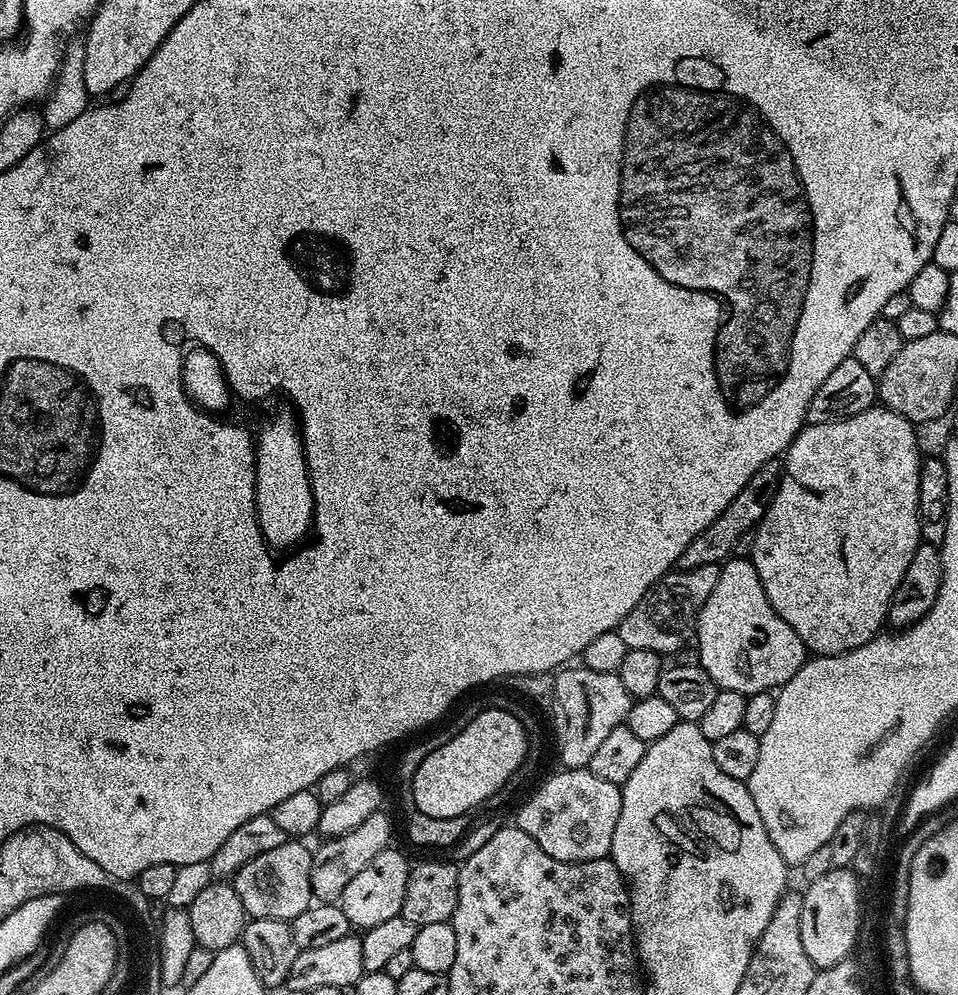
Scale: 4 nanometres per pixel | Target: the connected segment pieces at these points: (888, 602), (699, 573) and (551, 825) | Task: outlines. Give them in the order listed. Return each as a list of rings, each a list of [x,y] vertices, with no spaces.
[[[873,406],[862,410],[862,414],[854,414],[850,418],[842,418],[841,420],[831,420],[830,422],[822,422],[821,424],[808,424],[801,428],[797,436],[792,439],[792,444],[788,451],[782,457],[782,479],[780,482],[780,489],[776,491],[776,497],[770,502],[770,506],[766,510],[766,514],[760,519],[759,524],[755,527],[756,537],[754,538],[754,546],[751,554],[752,565],[754,570],[758,570],[758,578],[762,578],[762,586],[766,590],[766,598],[770,598],[770,606],[774,606],[774,610],[780,617],[788,623],[790,630],[794,630],[794,634],[798,634],[798,638],[802,638],[805,649],[809,653],[817,656],[837,656],[843,652],[849,652],[870,642],[876,636],[881,635],[882,629],[885,627],[888,618],[888,607],[892,605],[894,594],[898,590],[898,586],[902,582],[902,578],[906,574],[906,568],[910,566],[910,560],[914,558],[914,554],[921,546],[920,539],[920,511],[918,510],[918,480],[920,478],[920,466],[922,463],[922,455],[920,456],[920,444],[916,441],[917,429],[914,424],[907,420],[906,417],[899,416],[899,414],[892,412],[890,409],[883,406]]]
[[[718,564],[669,572],[644,595],[642,602],[638,602],[634,610],[630,610],[630,614],[626,614],[626,618],[622,618],[618,629],[622,642],[626,642],[626,646],[634,650],[652,650],[661,654],[678,651],[687,640],[689,643],[693,639],[700,611],[702,606],[706,606],[706,598],[710,598],[710,590],[714,590],[715,584],[718,583],[719,573]]]
[[[569,768],[567,770],[559,770],[520,809],[516,812],[515,827],[526,830],[526,834],[530,834],[530,838],[534,838],[534,842],[538,842],[538,846],[542,846],[542,850],[546,850],[546,854],[550,854],[550,858],[558,858],[562,862],[582,862],[583,860],[603,860],[611,853],[612,839],[614,838],[614,826],[618,826],[618,814],[622,810],[622,794],[620,793],[621,785],[614,782],[606,782],[603,778],[598,778],[594,773],[588,771],[587,768]]]

